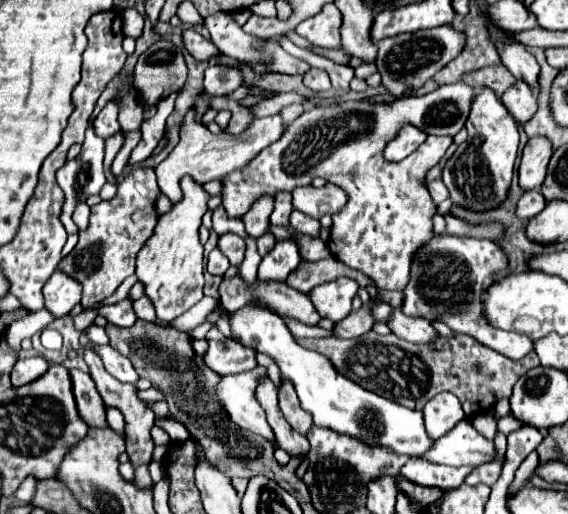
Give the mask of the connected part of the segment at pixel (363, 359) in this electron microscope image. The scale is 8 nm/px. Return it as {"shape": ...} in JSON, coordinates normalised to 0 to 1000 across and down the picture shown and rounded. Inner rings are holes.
{"shape":[[[660,646],[618,661],[544,658],[523,665],[579,696],[597,728],[629,743],[650,763],[671,767],[674,774],[685,774],[724,798],[745,798],[745,790],[773,763],[794,763],[812,778],[819,809],[857,802],[879,774],[900,767],[907,743],[924,724],[949,708],[942,685],[917,700],[900,700],[819,650],[805,650],[801,658],[773,658],[762,669],[724,669],[699,658],[695,650],[667,654]]]}

